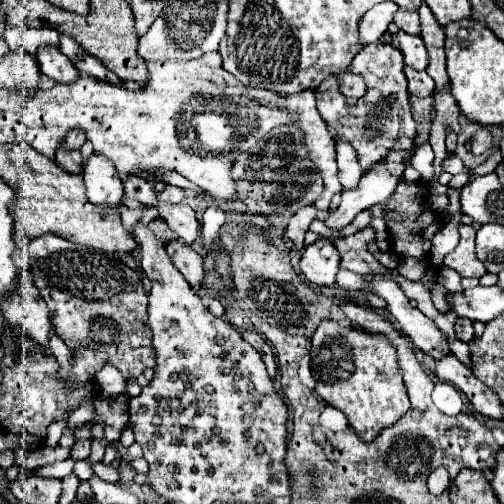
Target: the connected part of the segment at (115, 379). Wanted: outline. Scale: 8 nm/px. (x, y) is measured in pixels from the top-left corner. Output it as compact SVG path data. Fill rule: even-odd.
M104 365L104 369L100 369L100 373L96 373L94 377L94 389L100 399L108 399L126 391L126 379L120 375L116 367Z

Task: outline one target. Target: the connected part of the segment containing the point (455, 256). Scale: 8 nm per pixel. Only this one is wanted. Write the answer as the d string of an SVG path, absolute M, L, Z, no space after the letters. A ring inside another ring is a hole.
M460 225L460 243L444 259L444 265L458 271L460 277L482 277L486 273L484 265L476 259L474 253L474 227Z

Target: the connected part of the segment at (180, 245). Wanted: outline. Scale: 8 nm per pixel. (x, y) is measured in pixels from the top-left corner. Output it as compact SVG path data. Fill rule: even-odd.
M176 239L166 245L166 251L174 263L174 267L186 277L190 285L202 285L204 281L204 269L202 269L202 257L190 249L184 241Z

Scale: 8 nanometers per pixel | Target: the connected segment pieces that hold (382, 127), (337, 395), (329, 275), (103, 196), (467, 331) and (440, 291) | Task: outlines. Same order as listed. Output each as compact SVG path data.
M372 43L354 57L350 69L364 77L364 83L368 85L366 95L360 97L356 105L348 105L346 97L340 93L340 79L326 77L316 89L316 103L320 117L332 129L334 137L354 145L360 167L366 173L366 169L372 169L372 165L376 165L376 161L382 161L390 151L410 153L416 147L416 121L412 119L404 77L404 57L400 49L384 43Z
M322 321L312 337L310 369L312 369L312 377L316 379L314 391L318 393L318 397L324 399L328 405L340 409L348 417L350 427L358 433L358 437L364 443L370 443L372 439L376 439L382 429L392 427L410 409L410 401L408 401L404 381L396 361L396 349L382 335L370 335L364 329L358 329L354 325Z
M330 239L314 241L300 259L302 275L314 285L334 285L338 273L340 255Z
M92 155L86 161L82 175L86 185L86 196L90 202L108 209L118 209L122 205L124 187L112 161L100 155Z
M456 319L456 337L464 343L468 343L474 337L474 327L472 321L468 319Z
M435 283L434 287L430 289L432 302L441 313L443 313L443 308L447 308L446 301L444 300L444 293L446 293L446 291L446 288L439 283Z

